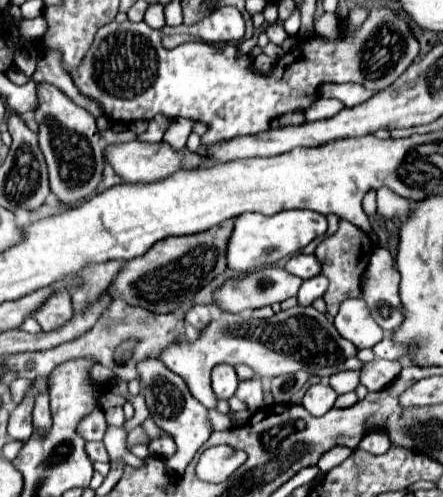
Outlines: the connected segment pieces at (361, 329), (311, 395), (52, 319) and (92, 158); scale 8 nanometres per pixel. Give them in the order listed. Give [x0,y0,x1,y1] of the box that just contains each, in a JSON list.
[[334,298,384,350],[302,384,336,416],[32,290,74,332],[34,84,104,206]]

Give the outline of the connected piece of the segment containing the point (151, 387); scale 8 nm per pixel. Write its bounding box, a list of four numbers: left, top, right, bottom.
[136,358,212,476]

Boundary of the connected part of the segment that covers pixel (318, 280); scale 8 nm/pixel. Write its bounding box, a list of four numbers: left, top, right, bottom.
[298,276,328,306]

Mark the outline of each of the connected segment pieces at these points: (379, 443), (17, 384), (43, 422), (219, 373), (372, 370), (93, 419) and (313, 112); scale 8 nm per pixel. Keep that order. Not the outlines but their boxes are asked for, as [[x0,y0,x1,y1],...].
[[358,432,390,456],[10,380,32,404],[34,392,52,428],[212,364,238,400],[360,360,402,392],[78,410,108,440],[306,98,344,122]]

